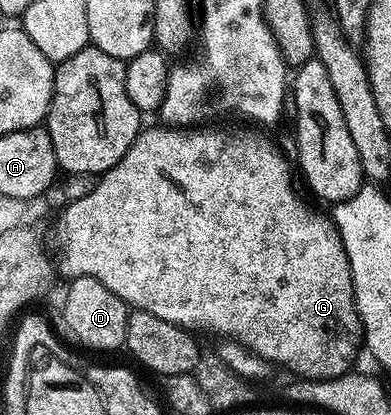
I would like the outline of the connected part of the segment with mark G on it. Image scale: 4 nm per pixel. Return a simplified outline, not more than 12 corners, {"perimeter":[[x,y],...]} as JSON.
{"perimeter":[[142,127],[66,277],[333,380],[332,219],[265,136]]}

